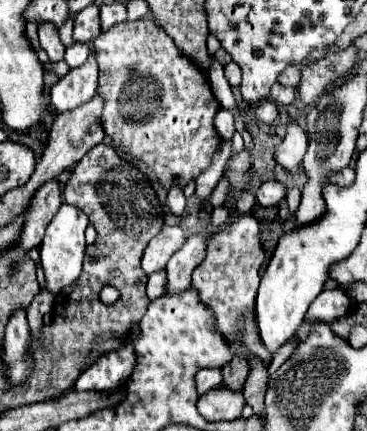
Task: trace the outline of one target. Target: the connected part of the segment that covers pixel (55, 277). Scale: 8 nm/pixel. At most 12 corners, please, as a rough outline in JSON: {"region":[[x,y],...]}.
{"region":[[62,204],[40,244],[48,290],[82,272],[88,216]]}

